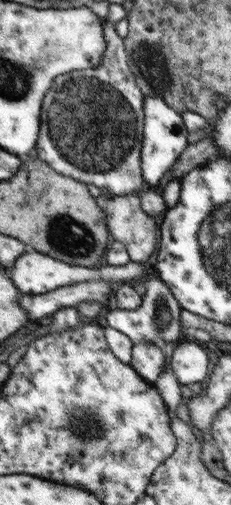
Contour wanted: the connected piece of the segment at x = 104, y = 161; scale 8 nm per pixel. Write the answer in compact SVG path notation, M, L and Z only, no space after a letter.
M102 19L102 25L107 43L102 62L98 66L57 76L51 85L51 92L47 92L47 104L43 104L37 154L43 162L51 164L51 168L63 172L63 176L71 176L85 184L94 184L100 189L107 188L111 194L117 196L138 194L139 188L146 181L139 160L141 140L144 137L146 97L137 87L136 76L129 68L124 38L115 31L115 24Z

